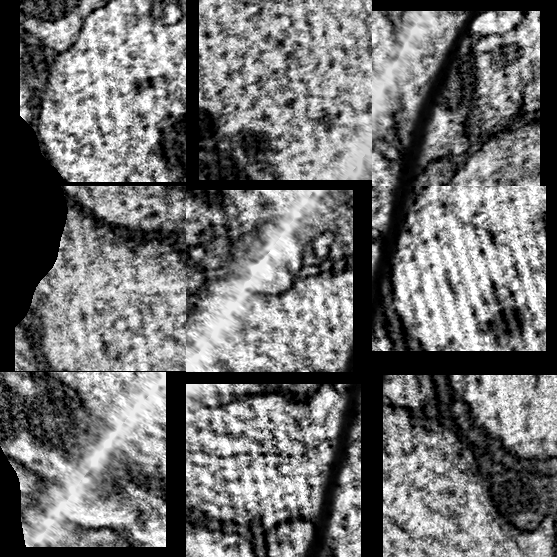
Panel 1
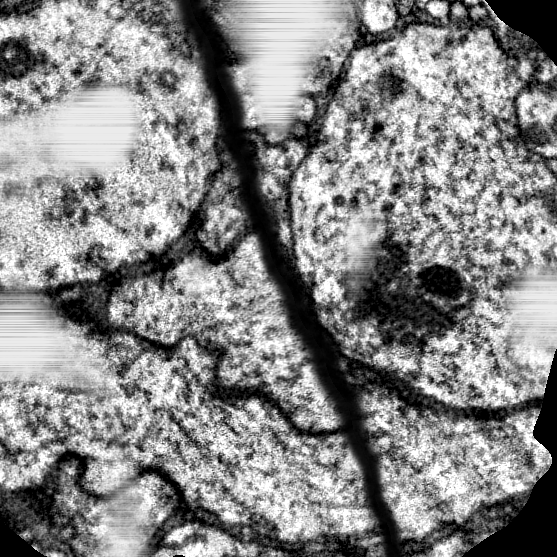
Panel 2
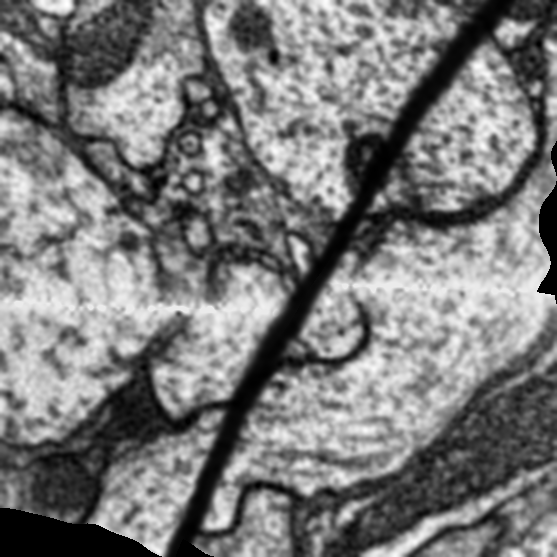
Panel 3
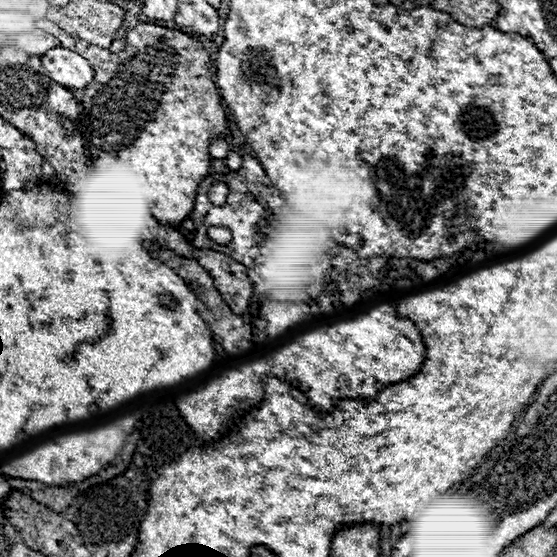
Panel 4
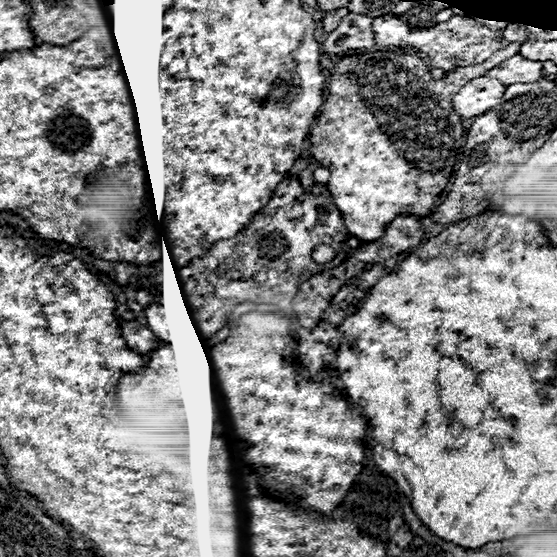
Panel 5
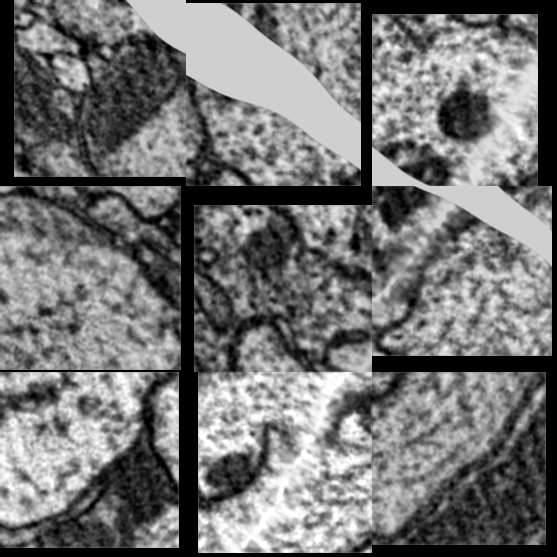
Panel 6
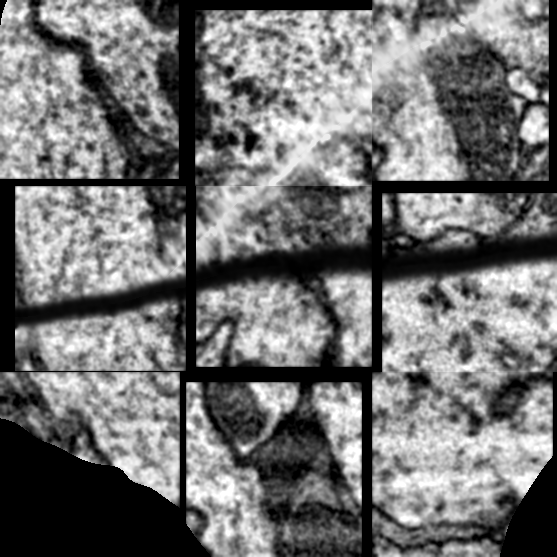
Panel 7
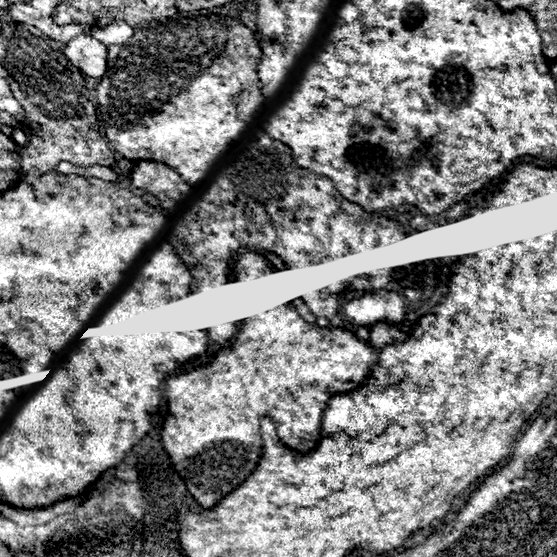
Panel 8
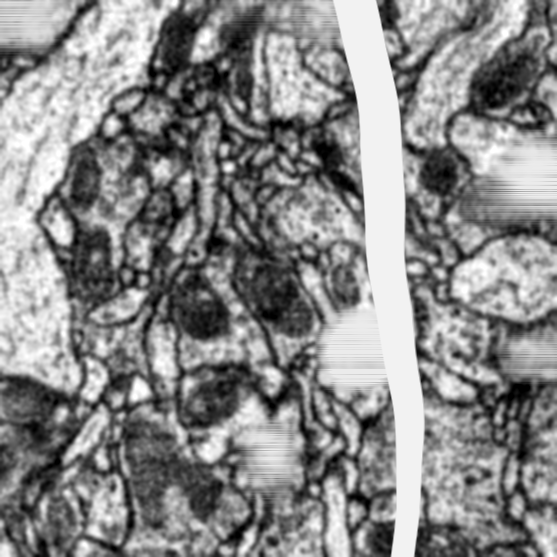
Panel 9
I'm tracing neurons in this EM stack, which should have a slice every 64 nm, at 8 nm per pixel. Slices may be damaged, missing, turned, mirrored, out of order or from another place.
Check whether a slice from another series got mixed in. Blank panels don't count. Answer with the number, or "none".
9

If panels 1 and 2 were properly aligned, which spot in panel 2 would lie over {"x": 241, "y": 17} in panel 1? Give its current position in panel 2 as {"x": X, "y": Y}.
{"x": 486, "y": 165}

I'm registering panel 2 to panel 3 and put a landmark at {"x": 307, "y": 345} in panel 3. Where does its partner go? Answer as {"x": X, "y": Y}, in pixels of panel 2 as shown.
{"x": 288, "y": 402}

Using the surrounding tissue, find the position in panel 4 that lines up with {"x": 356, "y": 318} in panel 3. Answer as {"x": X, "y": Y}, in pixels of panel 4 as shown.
{"x": 419, "y": 334}

